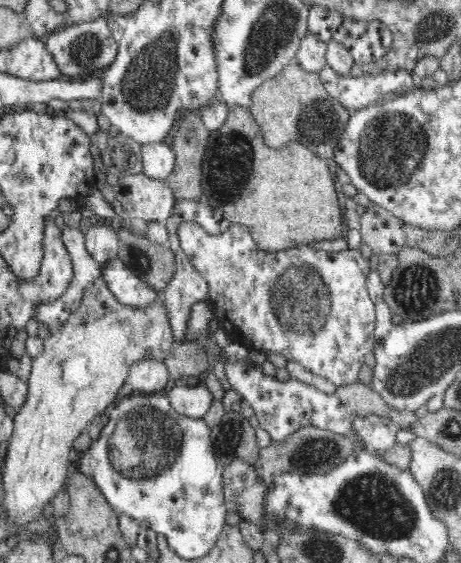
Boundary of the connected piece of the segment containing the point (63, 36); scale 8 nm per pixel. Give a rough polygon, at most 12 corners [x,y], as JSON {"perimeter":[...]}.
{"perimeter":[[105,17],[50,33],[63,78],[101,73],[117,44]]}

